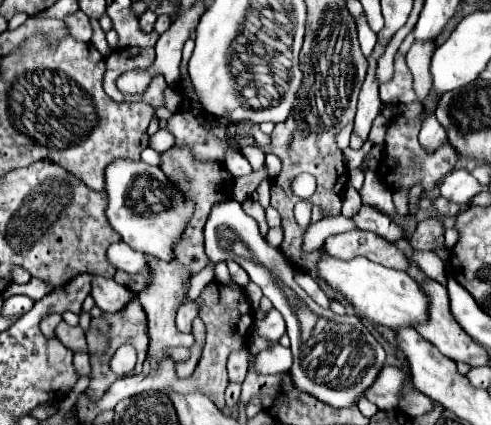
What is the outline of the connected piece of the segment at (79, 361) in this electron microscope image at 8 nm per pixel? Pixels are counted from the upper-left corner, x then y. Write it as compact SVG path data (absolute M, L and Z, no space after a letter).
M75 353L73 365L75 365L75 371L77 371L79 377L85 377L85 375L91 373L91 365L89 365L89 355L87 353Z

